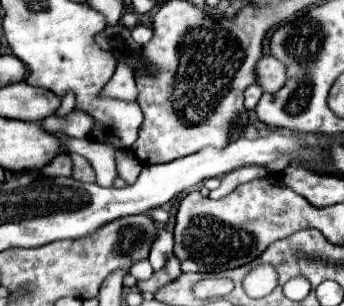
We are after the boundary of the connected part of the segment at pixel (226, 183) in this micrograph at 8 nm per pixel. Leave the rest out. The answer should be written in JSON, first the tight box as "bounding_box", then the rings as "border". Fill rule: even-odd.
{"bounding_box":[210,165,266,199],"border":[[[250,165],[250,167],[240,167],[240,169],[234,169],[226,175],[220,177],[220,187],[210,191],[210,199],[220,199],[228,193],[232,193],[238,185],[242,183],[248,183],[256,177],[264,177],[266,175],[266,169],[264,167],[258,167],[258,165]]]}

